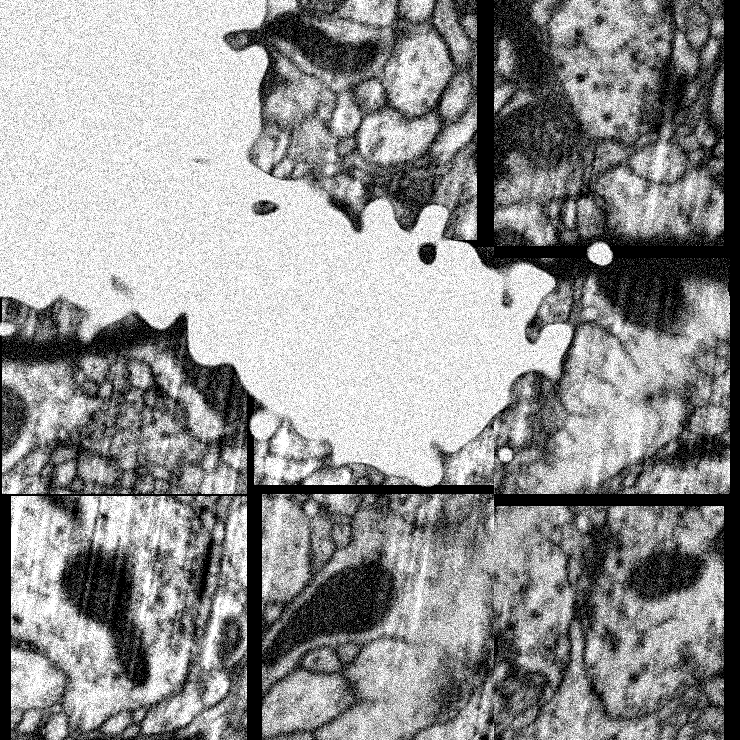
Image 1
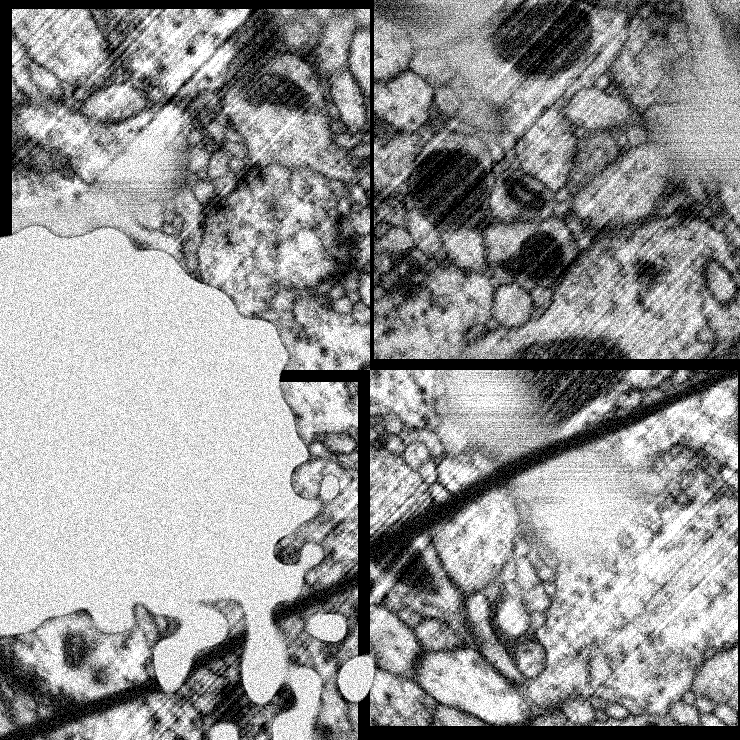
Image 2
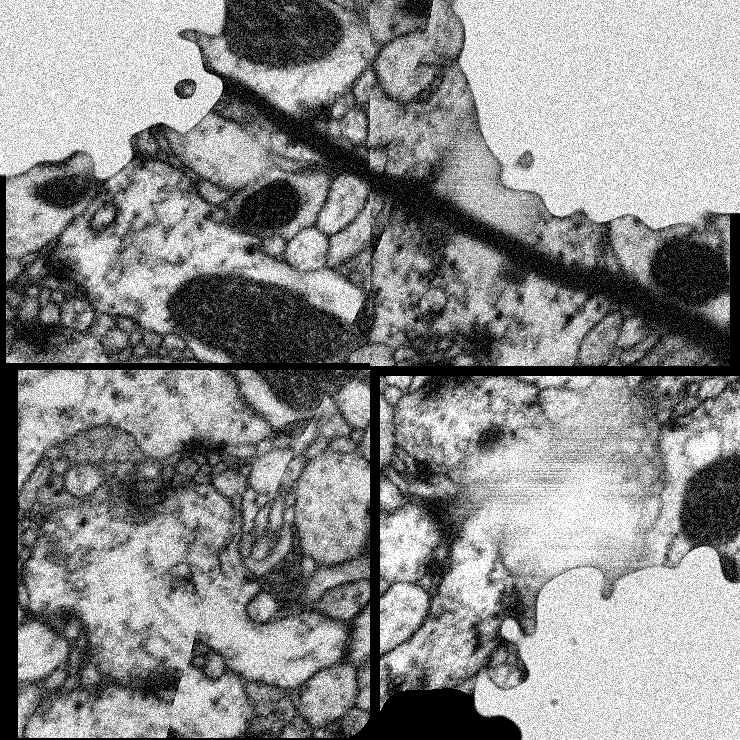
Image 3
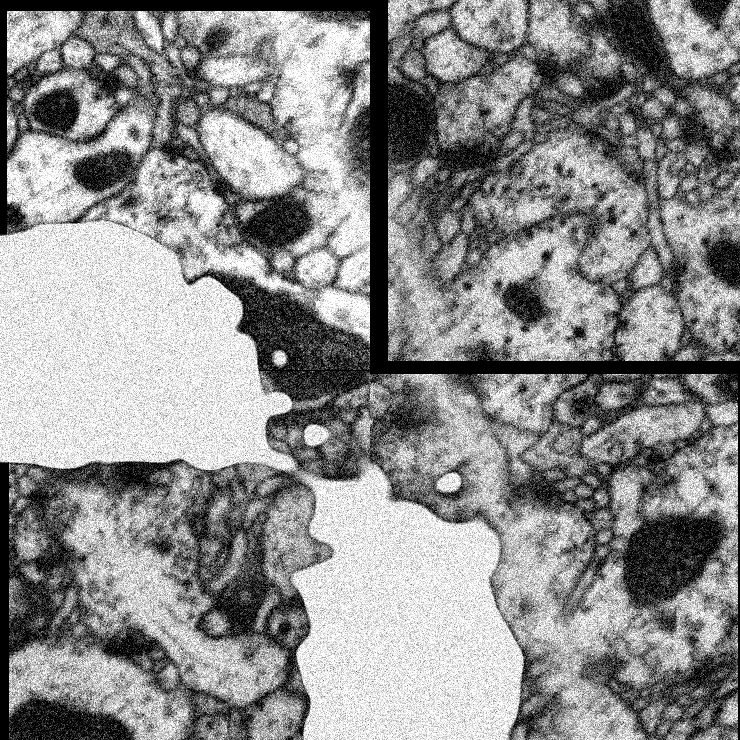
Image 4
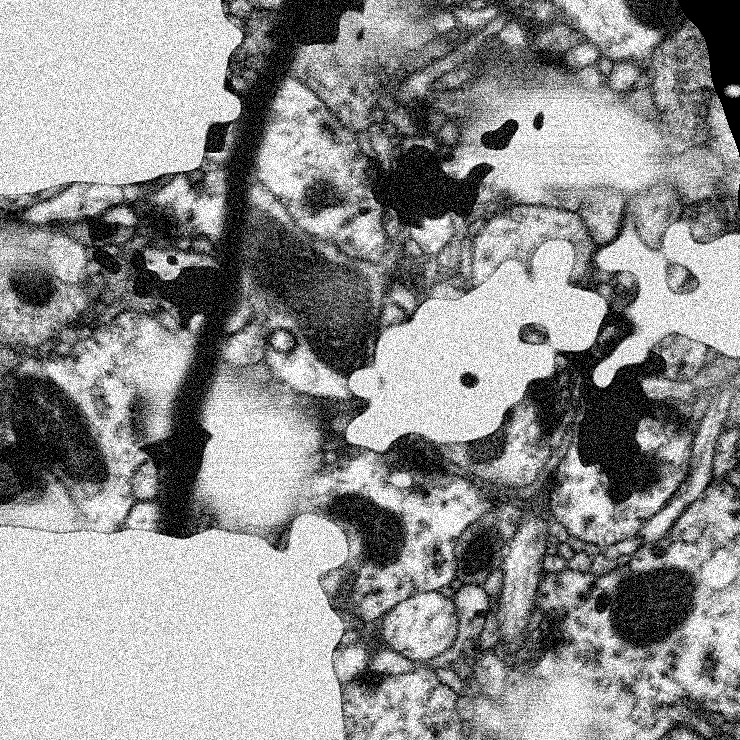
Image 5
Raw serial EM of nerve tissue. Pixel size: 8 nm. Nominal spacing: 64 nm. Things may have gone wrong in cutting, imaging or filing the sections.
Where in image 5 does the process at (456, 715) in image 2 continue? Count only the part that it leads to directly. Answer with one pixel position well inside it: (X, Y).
(694, 174)

